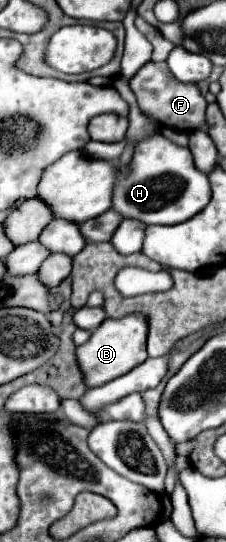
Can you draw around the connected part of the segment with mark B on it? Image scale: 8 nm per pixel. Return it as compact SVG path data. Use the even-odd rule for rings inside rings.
M142 312L136 314L128 314L122 318L106 318L90 336L90 340L82 346L78 346L76 356L78 356L78 364L84 372L84 380L90 388L94 386L102 386L126 372L130 372L134 366L142 364L148 356L146 356L146 332L148 332L148 324L146 324L146 316L142 316Z

